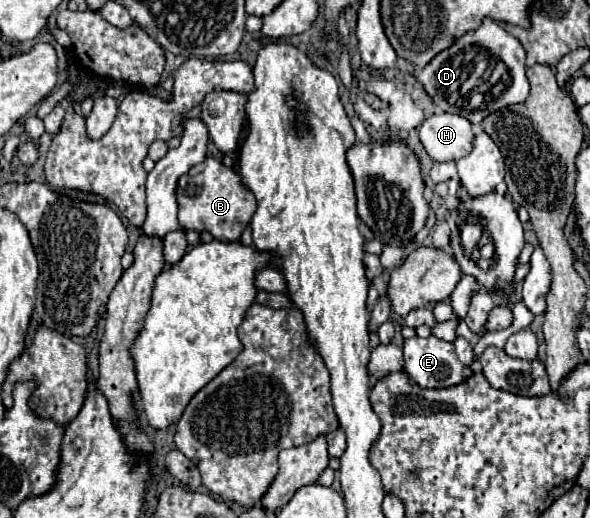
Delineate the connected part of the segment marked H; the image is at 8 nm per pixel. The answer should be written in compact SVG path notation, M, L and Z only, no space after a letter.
M433 114L421 124L421 144L435 162L459 160L473 150L473 124L457 114Z

